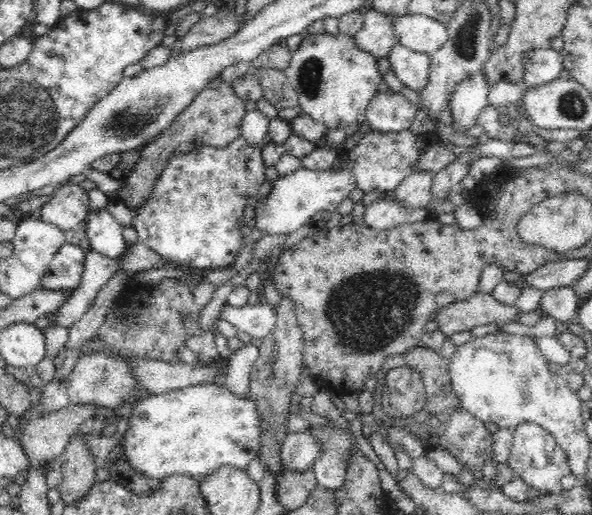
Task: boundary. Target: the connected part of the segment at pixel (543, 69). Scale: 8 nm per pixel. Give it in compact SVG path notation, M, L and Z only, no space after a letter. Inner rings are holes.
M548 49L532 50L524 56L524 83L525 89L546 84L560 76L565 69L561 53Z

